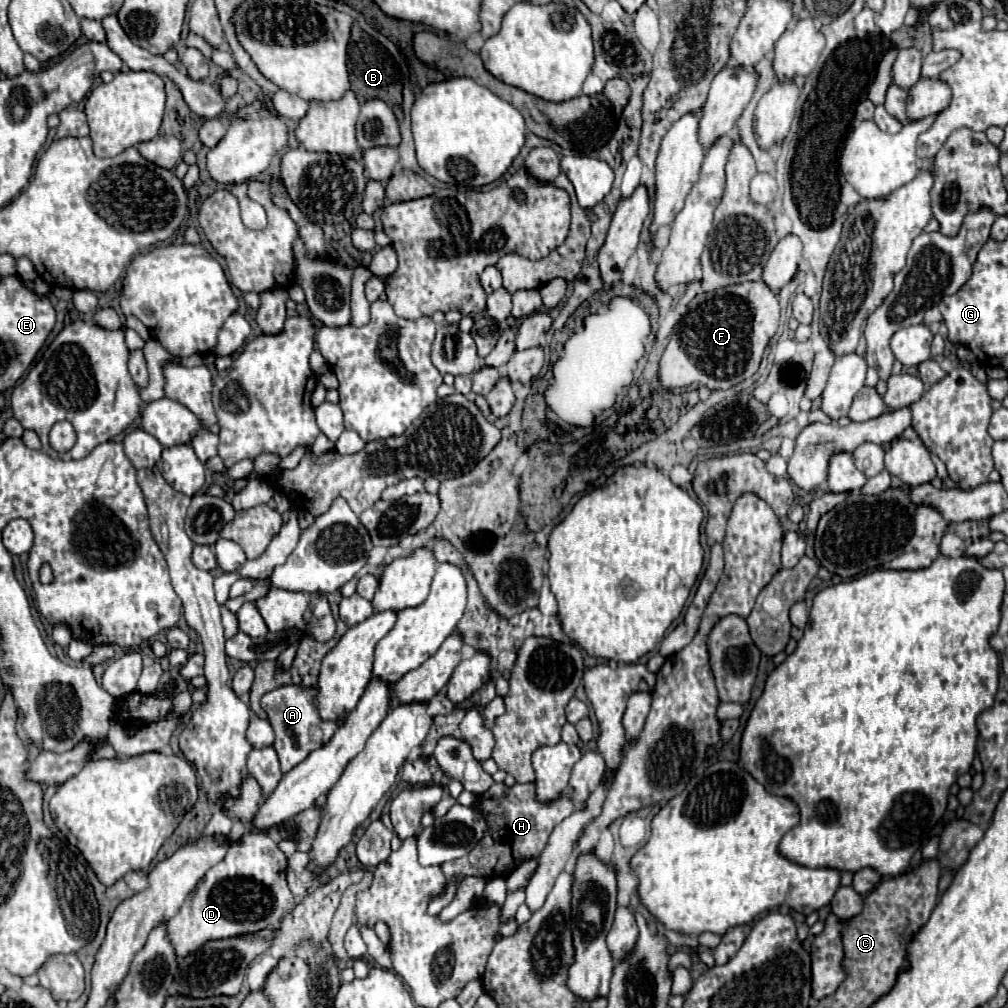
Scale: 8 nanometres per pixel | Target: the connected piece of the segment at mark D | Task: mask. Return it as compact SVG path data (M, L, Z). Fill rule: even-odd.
M243 835L239 843L229 847L225 859L207 871L207 875L189 893L179 913L169 921L167 929L175 953L185 957L213 939L229 939L279 927L281 919L295 907L285 871L287 857L273 835Z

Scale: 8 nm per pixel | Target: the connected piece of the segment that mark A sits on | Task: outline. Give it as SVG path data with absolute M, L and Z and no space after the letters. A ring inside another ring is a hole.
M283 685L283 687L277 687L273 691L267 691L261 697L261 707L265 709L267 719L269 719L271 727L273 727L273 731L275 731L273 749L279 755L279 763L281 763L281 771L283 773L291 771L311 751L323 747L325 743L329 743L333 733L345 721L345 715L339 715L333 721L323 721L319 717L319 711L317 711L317 705L315 705L315 697L317 697L317 687L303 687L303 685Z

